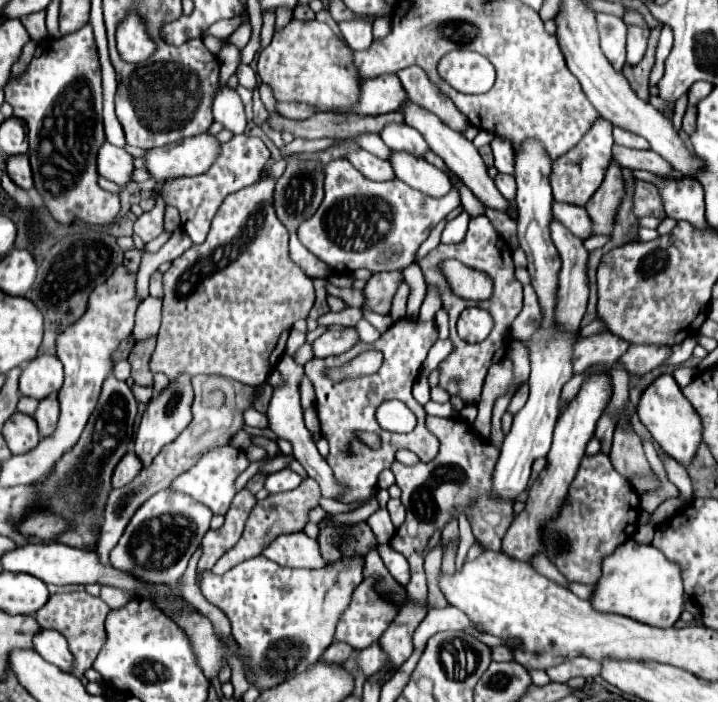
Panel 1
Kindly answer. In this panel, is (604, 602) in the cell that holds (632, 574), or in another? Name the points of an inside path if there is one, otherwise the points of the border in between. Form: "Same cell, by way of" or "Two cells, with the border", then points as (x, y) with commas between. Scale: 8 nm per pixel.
Same cell, by way of (615, 587)

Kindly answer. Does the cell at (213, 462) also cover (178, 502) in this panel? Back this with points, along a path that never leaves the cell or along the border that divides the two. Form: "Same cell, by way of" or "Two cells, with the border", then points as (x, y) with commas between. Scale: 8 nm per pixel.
Two cells, with the border (170, 487), (170, 489), (184, 492), (192, 496), (197, 502), (208, 506), (208, 509), (211, 509), (214, 515)

